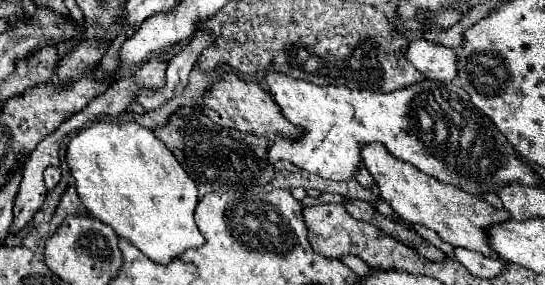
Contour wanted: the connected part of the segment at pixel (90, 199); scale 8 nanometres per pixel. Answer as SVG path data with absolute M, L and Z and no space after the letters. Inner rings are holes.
M93 122L67 148L67 164L87 212L109 224L157 264L169 264L189 248L205 244L193 214L197 186L157 136L137 122Z

